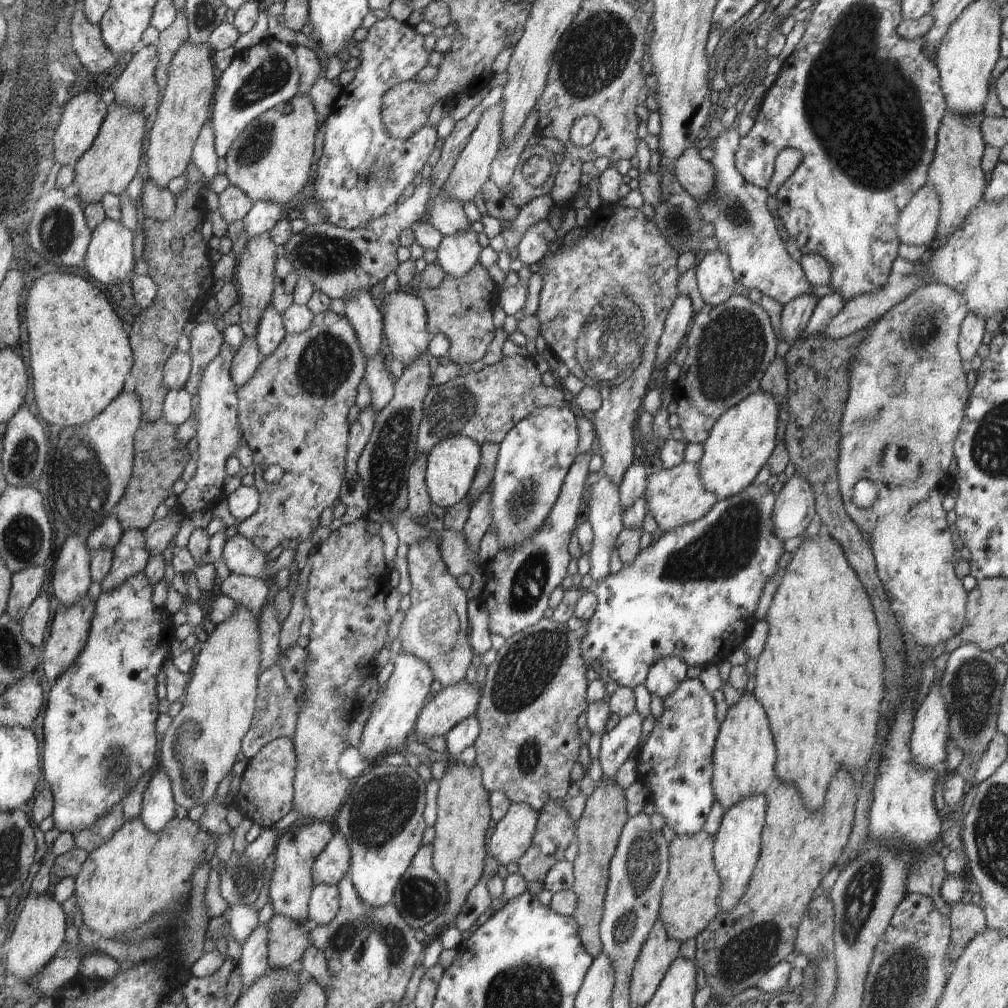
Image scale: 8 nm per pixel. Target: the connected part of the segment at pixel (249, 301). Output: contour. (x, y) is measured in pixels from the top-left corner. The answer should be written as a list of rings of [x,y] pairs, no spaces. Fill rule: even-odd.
[[[269,233],[261,234],[249,238],[238,257],[238,268],[236,268],[236,283],[240,286],[241,306],[239,325],[243,333],[248,338],[255,338],[258,321],[262,311],[271,303],[273,299],[273,282],[275,279],[275,260],[277,259],[277,245],[271,239]]]

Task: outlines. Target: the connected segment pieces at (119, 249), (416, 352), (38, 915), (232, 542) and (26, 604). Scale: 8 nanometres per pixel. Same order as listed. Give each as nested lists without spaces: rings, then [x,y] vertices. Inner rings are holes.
[[[106,217],[93,231],[91,231],[91,241],[88,245],[84,264],[88,274],[105,286],[111,286],[116,280],[130,282],[134,275],[134,237],[131,230],[128,230],[120,221]]]
[[[403,291],[388,293],[384,300],[383,333],[394,359],[405,366],[419,359],[420,355],[428,353],[428,344],[433,335],[428,332],[427,312],[420,297]]]
[[[30,893],[14,926],[12,936],[5,945],[8,974],[13,974],[20,982],[33,979],[40,968],[56,954],[66,936],[66,916],[61,904],[52,893]]]
[[[240,533],[226,541],[223,556],[224,564],[231,573],[247,577],[268,578],[267,566],[271,563],[268,555],[261,553],[252,541]]]
[[[30,566],[11,576],[11,589],[5,612],[20,622],[44,586],[46,572],[42,566]]]

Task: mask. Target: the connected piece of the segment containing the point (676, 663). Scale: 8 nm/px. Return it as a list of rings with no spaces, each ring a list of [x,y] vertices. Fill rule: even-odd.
[[[677,656],[658,659],[650,668],[645,680],[646,688],[652,695],[664,700],[676,690],[680,682],[686,678],[687,664]]]

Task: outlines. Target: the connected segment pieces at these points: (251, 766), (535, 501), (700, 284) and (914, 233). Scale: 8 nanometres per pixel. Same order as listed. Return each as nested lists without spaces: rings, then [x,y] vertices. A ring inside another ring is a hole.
[[[277,738],[255,751],[241,776],[236,798],[236,806],[245,813],[244,818],[251,818],[253,822],[260,824],[262,829],[267,829],[274,827],[280,818],[284,818],[293,809],[296,765],[293,741],[289,738]]]
[[[564,404],[562,407],[540,407],[522,419],[499,444],[499,455],[490,484],[492,524],[498,534],[499,548],[511,548],[523,543],[534,531],[543,527],[558,498],[568,469],[578,452],[579,430],[577,416]]]
[[[720,249],[708,252],[695,270],[697,287],[705,304],[718,306],[734,292],[737,280],[732,274],[728,255]]]
[[[928,182],[912,195],[900,213],[897,222],[897,236],[900,242],[932,247],[936,242],[940,213],[939,196]]]

